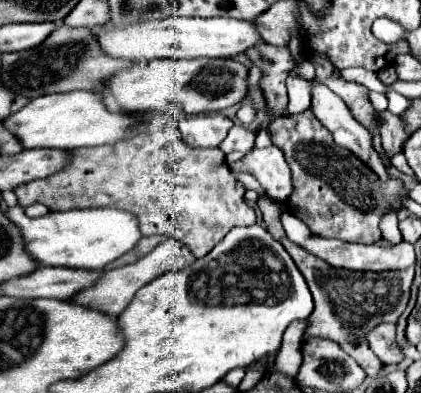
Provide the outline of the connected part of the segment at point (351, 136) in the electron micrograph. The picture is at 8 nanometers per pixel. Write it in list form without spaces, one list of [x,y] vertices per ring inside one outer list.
[[[314,83],[310,109],[316,119],[324,127],[328,127],[336,143],[348,147],[348,151],[356,151],[356,155],[360,155],[360,159],[364,159],[364,163],[368,163],[368,167],[372,167],[380,175],[380,179],[388,177],[382,157],[374,149],[372,135],[364,131],[364,127],[360,127],[356,119],[352,119],[352,113],[338,95],[332,95],[332,91],[328,91],[328,87],[324,87],[322,83]]]

